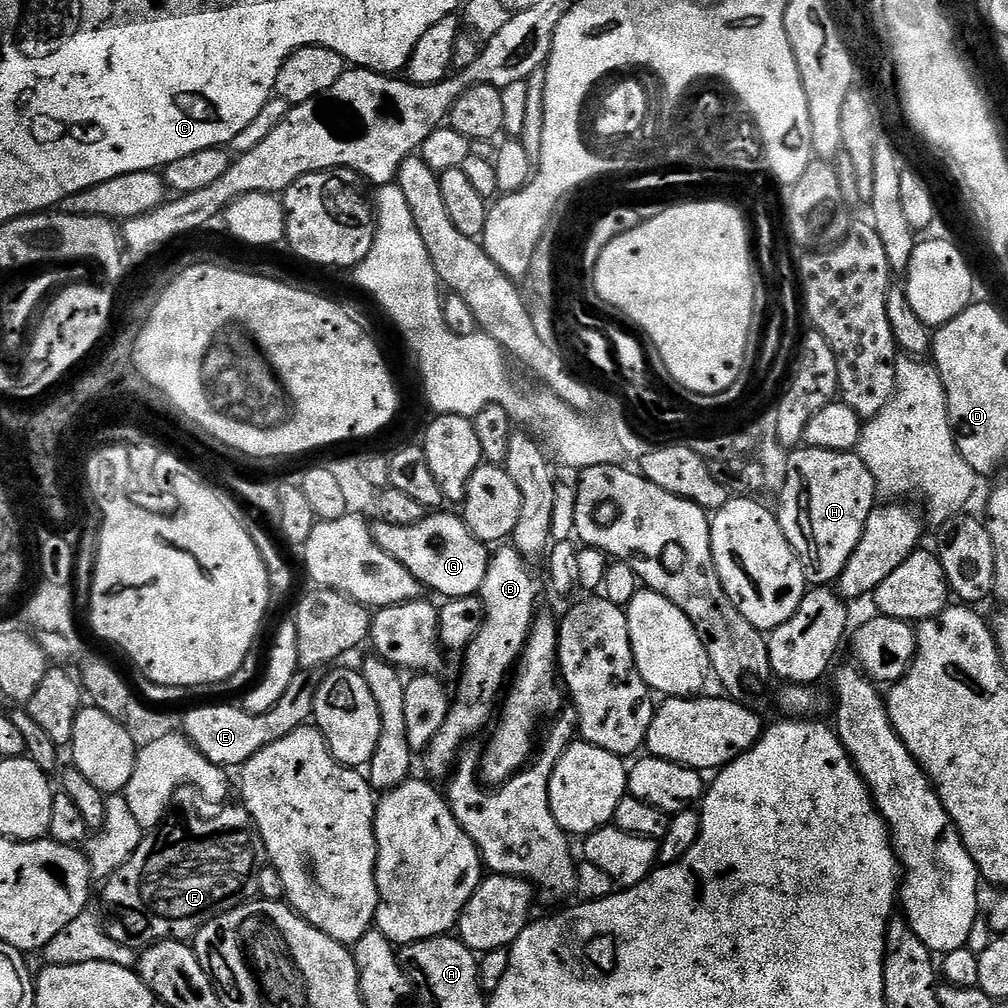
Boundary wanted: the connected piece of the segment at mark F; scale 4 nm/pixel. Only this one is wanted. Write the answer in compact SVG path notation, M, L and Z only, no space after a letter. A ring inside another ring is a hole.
M243 806L228 807L221 807L217 811L221 812L209 820L203 820L200 816L187 820L184 816L169 815L161 827L143 837L133 856L103 881L104 904L108 907L106 931L110 939L132 946L147 946L170 939L187 941L218 914L246 904L257 895L258 874L265 855L264 843L260 841L260 833L248 809Z

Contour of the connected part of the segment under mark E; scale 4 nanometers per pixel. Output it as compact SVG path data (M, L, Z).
M301 670L294 674L294 682L286 686L286 694L274 702L274 706L269 712L262 714L250 714L245 712L243 707L232 704L204 704L201 708L192 708L188 713L182 716L182 732L187 736L188 741L200 751L210 762L219 764L225 770L239 769L258 750L278 742L278 738L286 738L286 734L294 734L294 730L305 727L313 719L316 706L316 686L317 677L311 671Z

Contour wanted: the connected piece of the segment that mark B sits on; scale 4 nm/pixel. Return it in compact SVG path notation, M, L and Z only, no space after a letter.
M497 548L500 549L491 553L486 578L482 578L478 593L484 603L484 625L462 653L464 665L460 668L460 685L456 692L454 688L454 699L449 703L442 728L438 730L438 734L434 734L422 756L429 777L447 777L465 747L464 739L474 735L488 719L493 719L498 701L505 691L506 681L524 653L532 621L538 615L536 603L540 600L540 580L532 573L532 568L528 565L531 563L516 548Z

